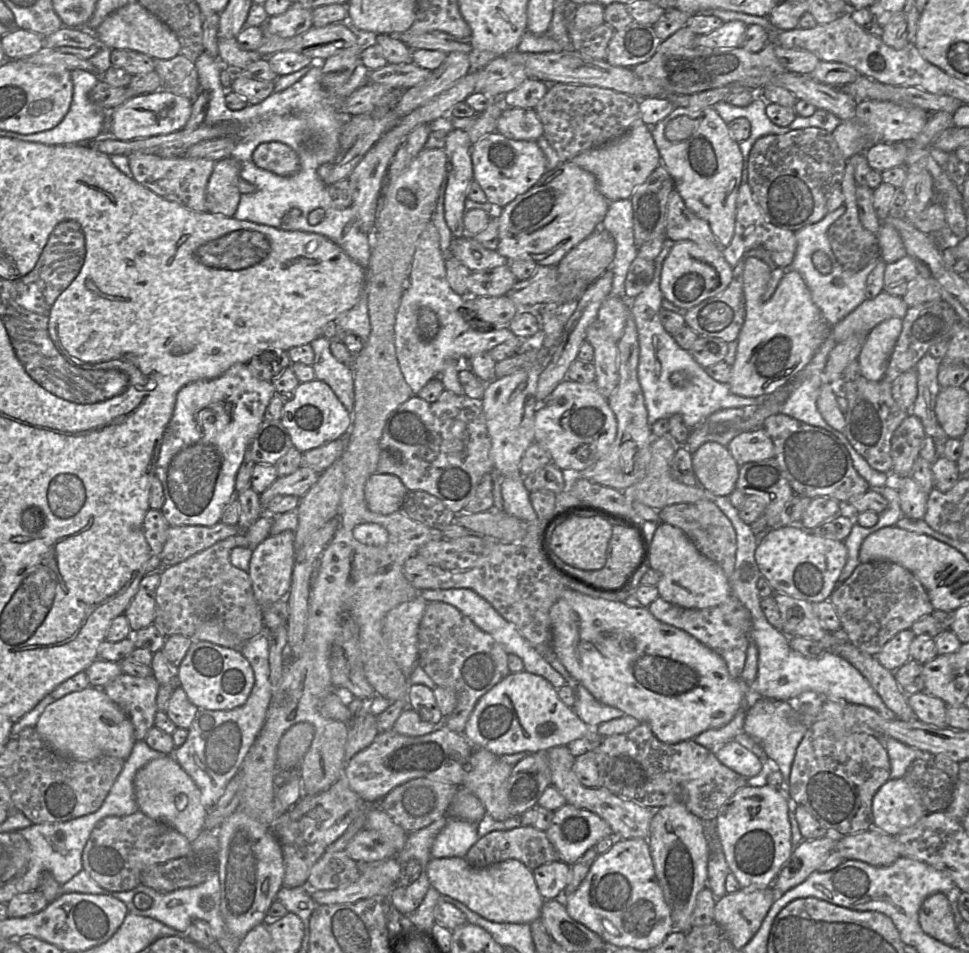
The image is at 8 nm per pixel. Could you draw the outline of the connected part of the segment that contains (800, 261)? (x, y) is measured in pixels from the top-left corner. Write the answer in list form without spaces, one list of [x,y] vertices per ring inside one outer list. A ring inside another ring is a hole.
[[[820,244],[815,250],[821,250],[828,255],[832,262],[832,271],[828,274],[820,273],[812,260],[813,268],[805,264],[806,250],[801,247],[799,253],[798,248],[796,249],[795,257],[791,263],[789,269],[798,272],[804,279],[807,287],[809,288],[813,302],[819,308],[824,319],[831,325],[835,325],[852,311],[854,311],[861,303],[863,303],[866,297],[866,281],[868,275],[875,269],[879,260],[871,261],[866,267],[860,271],[851,271],[845,269],[836,259],[832,247],[828,244]],[[840,278],[843,281],[841,287],[837,287],[833,284],[834,279]]]

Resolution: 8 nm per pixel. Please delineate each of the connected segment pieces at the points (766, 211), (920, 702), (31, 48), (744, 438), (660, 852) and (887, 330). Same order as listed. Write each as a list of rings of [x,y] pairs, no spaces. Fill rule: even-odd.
[[[816,127],[758,138],[749,154],[748,184],[765,219],[796,232],[822,220],[833,192],[841,189],[847,160],[832,133]]]
[[[924,691],[906,697],[908,705],[918,720],[937,728],[947,727],[947,705],[941,699]]]
[[[19,28],[2,36],[1,45],[7,60],[27,58],[45,47],[44,37]]]
[[[763,428],[738,434],[727,448],[739,466],[775,457],[774,444]]]
[[[675,803],[655,811],[650,823],[648,844],[658,883],[664,899],[671,911],[674,930],[688,933],[691,928],[691,916],[695,908],[698,893],[707,887],[709,846],[705,836],[704,821],[692,814],[684,804]]]
[[[892,317],[868,333],[858,357],[861,376],[871,381],[883,378],[902,328],[903,319]]]

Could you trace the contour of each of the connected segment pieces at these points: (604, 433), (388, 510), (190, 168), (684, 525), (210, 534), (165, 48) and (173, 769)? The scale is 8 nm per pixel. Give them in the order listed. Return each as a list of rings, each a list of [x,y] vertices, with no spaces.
[[[567,378],[537,408],[534,429],[534,442],[549,454],[551,462],[568,474],[578,474],[594,465],[609,452],[616,438],[617,420],[608,400],[600,393],[595,382],[582,384]]]
[[[374,473],[365,484],[365,500],[371,511],[389,515],[401,509],[408,491],[396,475]]]
[[[132,153],[127,156],[132,178],[162,198],[197,212],[207,212],[206,187],[215,161],[204,158],[161,158],[151,154]]]
[[[711,497],[694,503],[679,503],[664,507],[659,512],[660,522],[681,529],[704,556],[716,562],[730,579],[736,561],[736,532],[731,521],[716,506]]]
[[[218,522],[213,526],[170,526],[159,554],[162,567],[173,566],[230,536],[242,532],[236,525]]]
[[[138,1],[113,11],[93,31],[93,34],[108,48],[130,49],[154,59],[171,59],[181,52],[181,44],[176,34]]]
[[[172,754],[154,759],[139,769],[134,777],[133,787],[138,809],[143,814],[166,823],[190,842],[204,830],[208,809],[201,803],[201,791]]]

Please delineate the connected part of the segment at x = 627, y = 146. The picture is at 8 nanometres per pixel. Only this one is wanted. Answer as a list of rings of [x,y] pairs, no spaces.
[[[641,119],[621,137],[601,147],[582,152],[567,162],[572,162],[592,173],[596,177],[600,193],[609,202],[630,199],[635,189],[642,185],[660,165],[663,165],[651,127]]]

